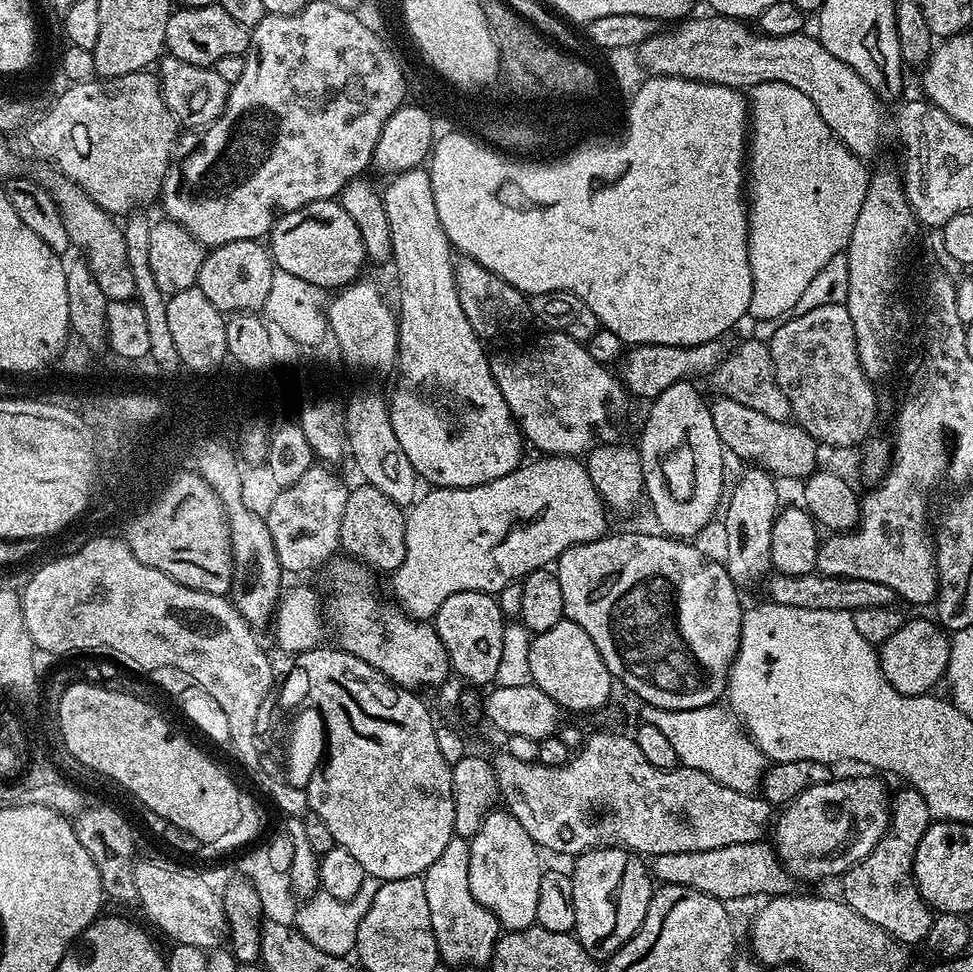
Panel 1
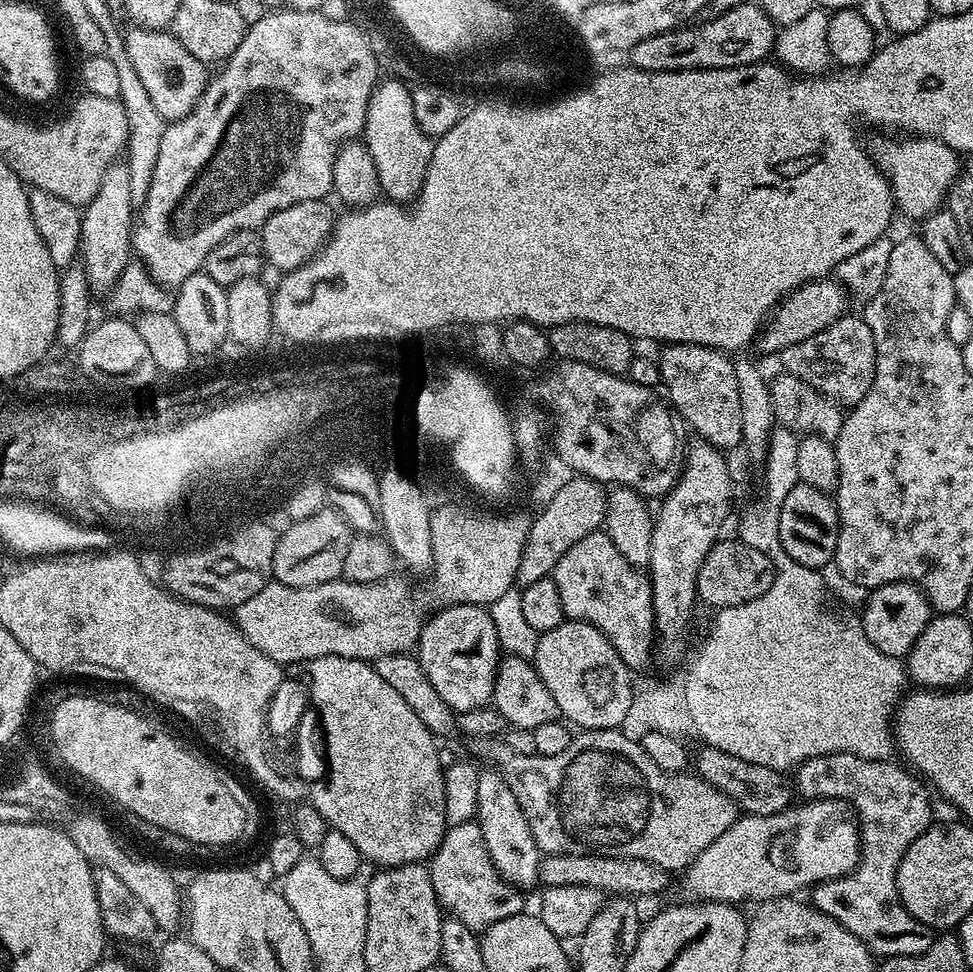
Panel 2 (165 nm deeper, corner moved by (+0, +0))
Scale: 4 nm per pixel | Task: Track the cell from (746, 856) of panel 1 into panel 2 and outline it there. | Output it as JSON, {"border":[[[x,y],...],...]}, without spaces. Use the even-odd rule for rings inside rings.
{"border":[[[557,852],[540,861],[539,883],[544,888],[554,886],[590,886],[604,894],[619,894],[624,898],[656,896],[668,888],[669,869],[642,858],[629,856],[594,856],[590,852]]]}

